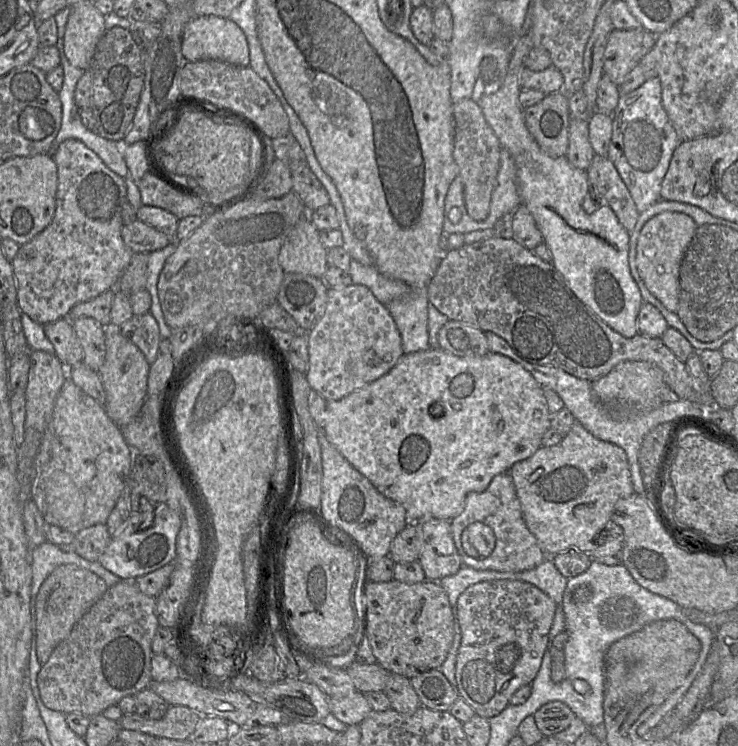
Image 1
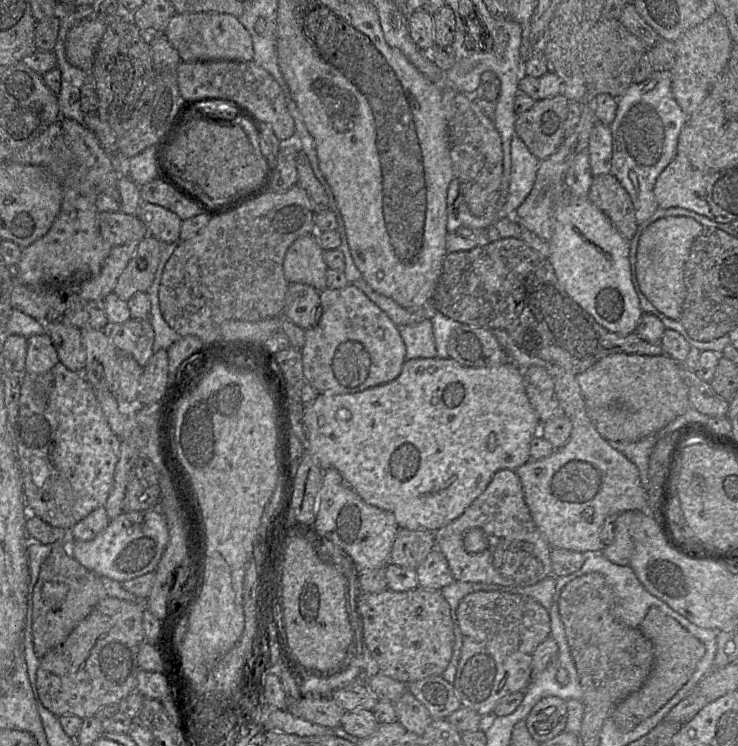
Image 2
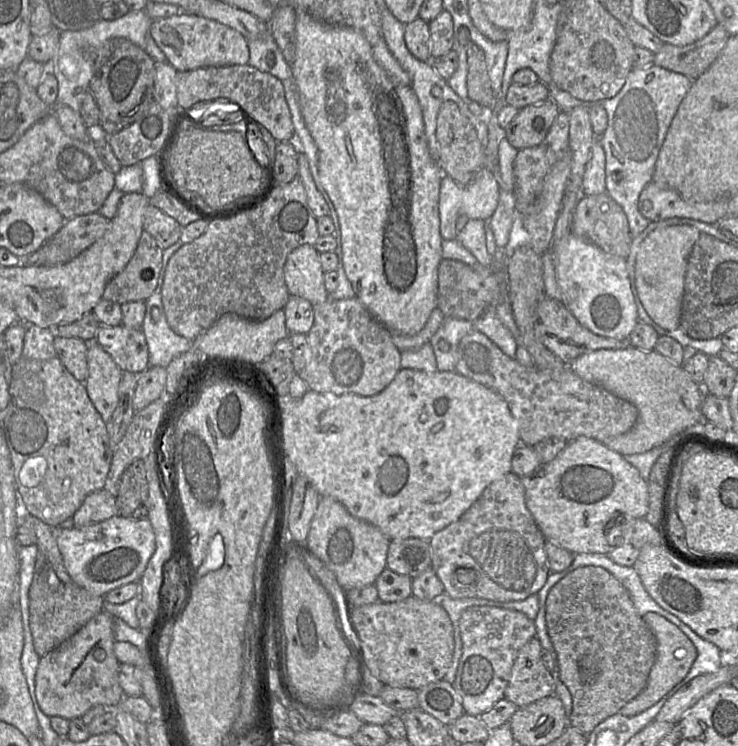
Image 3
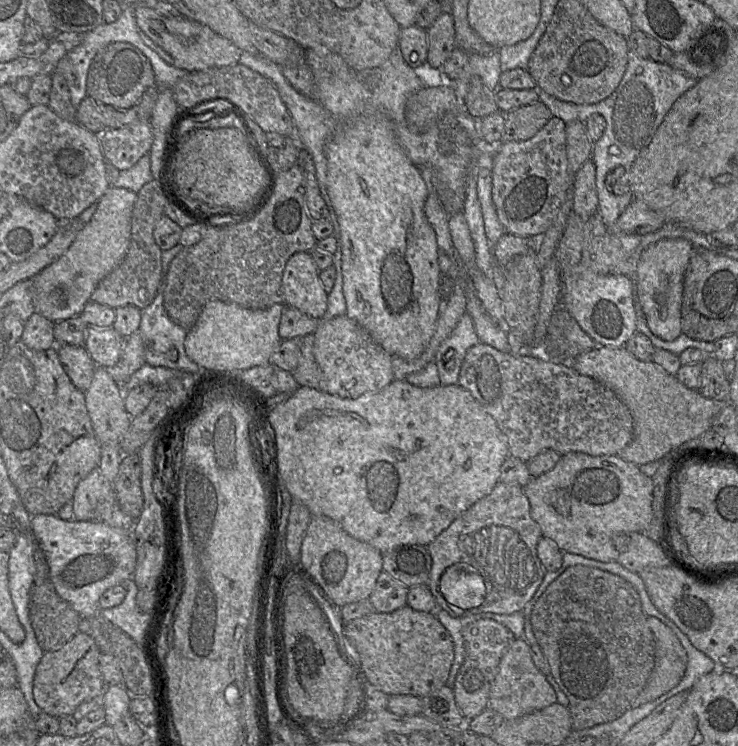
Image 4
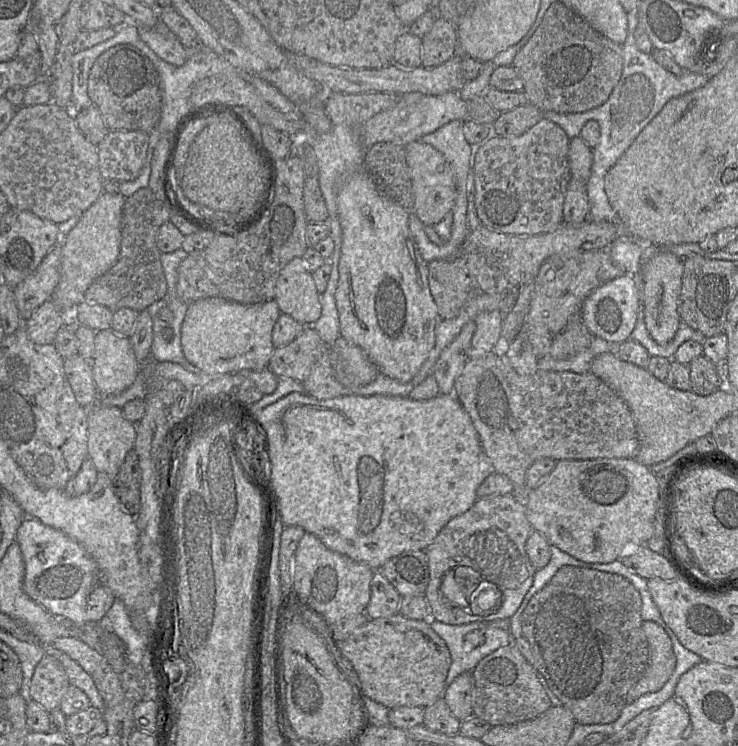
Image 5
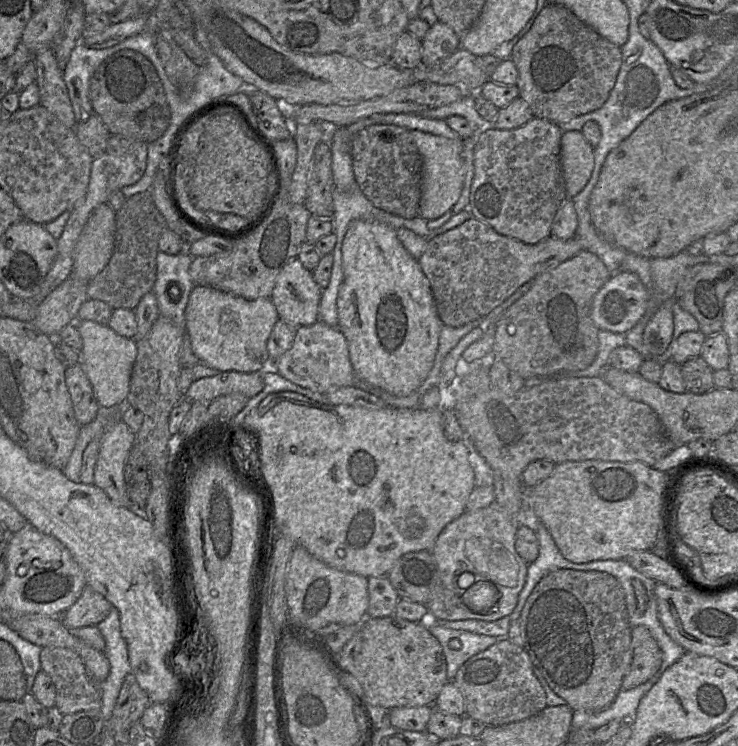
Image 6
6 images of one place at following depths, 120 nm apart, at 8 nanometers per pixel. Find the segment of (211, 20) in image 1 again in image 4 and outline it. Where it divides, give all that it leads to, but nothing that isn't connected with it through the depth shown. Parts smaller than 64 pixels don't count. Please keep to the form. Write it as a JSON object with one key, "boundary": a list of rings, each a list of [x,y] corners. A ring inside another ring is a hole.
{"boundary":[[[151,5],[134,6],[138,27],[174,59],[174,66],[188,72],[239,63],[242,50],[210,27],[186,17],[169,18],[158,13]]]}

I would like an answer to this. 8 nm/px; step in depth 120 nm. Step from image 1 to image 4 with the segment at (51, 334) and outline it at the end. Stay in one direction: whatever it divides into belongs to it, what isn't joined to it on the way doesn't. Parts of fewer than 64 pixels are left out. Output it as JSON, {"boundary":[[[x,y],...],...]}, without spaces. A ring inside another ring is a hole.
{"boundary":[[[69,344],[55,346],[60,362],[74,386],[86,392],[97,367],[86,348]]]}

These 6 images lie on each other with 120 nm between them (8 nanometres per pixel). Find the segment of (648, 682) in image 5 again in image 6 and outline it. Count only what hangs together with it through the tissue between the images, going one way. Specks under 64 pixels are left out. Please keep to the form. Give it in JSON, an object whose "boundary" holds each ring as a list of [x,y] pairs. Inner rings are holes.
{"boundary":[[[636,626],[631,632],[633,658],[622,682],[622,690],[630,690],[649,680],[660,668],[662,653],[645,626]]]}

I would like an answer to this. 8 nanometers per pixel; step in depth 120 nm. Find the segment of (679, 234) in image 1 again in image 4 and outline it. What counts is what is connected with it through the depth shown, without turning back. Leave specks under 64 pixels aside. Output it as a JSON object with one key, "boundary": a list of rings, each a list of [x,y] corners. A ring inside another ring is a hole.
{"boundary":[[[665,239],[652,243],[636,264],[634,282],[650,331],[664,341],[672,341],[681,333],[681,304],[684,274],[692,244],[685,239]]]}

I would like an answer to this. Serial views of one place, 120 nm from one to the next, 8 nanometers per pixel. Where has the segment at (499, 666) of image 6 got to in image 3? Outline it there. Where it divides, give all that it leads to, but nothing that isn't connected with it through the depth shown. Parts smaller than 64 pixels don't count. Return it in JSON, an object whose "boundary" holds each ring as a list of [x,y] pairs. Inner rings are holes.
{"boundary":[[[534,637],[521,648],[513,663],[504,698],[518,708],[555,694],[555,681],[542,661],[542,651]]]}

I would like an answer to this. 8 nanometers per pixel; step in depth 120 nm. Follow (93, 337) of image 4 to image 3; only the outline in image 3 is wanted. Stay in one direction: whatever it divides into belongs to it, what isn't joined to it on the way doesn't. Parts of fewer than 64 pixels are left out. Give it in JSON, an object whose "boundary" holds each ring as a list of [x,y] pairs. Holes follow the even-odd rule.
{"boundary":[[[100,325],[97,329],[94,342],[99,344],[111,356],[123,372],[141,374],[149,367],[147,342],[141,329],[129,329],[123,325]]]}

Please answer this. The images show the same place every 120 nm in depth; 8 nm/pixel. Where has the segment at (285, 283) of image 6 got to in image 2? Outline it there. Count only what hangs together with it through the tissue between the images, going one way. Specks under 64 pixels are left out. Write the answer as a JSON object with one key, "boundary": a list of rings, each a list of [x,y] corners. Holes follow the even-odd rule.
{"boundary":[[[316,233],[297,238],[287,249],[283,271],[289,283],[302,283],[322,291],[327,287],[323,249],[318,244]]]}

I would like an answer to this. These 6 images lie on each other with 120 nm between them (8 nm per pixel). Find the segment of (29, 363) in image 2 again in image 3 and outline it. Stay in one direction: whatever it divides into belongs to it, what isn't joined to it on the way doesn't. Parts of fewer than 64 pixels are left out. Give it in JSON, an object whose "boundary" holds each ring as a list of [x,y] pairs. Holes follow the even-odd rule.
{"boundary":[[[33,324],[25,325],[22,356],[34,360],[49,360],[56,356],[54,330]]]}

